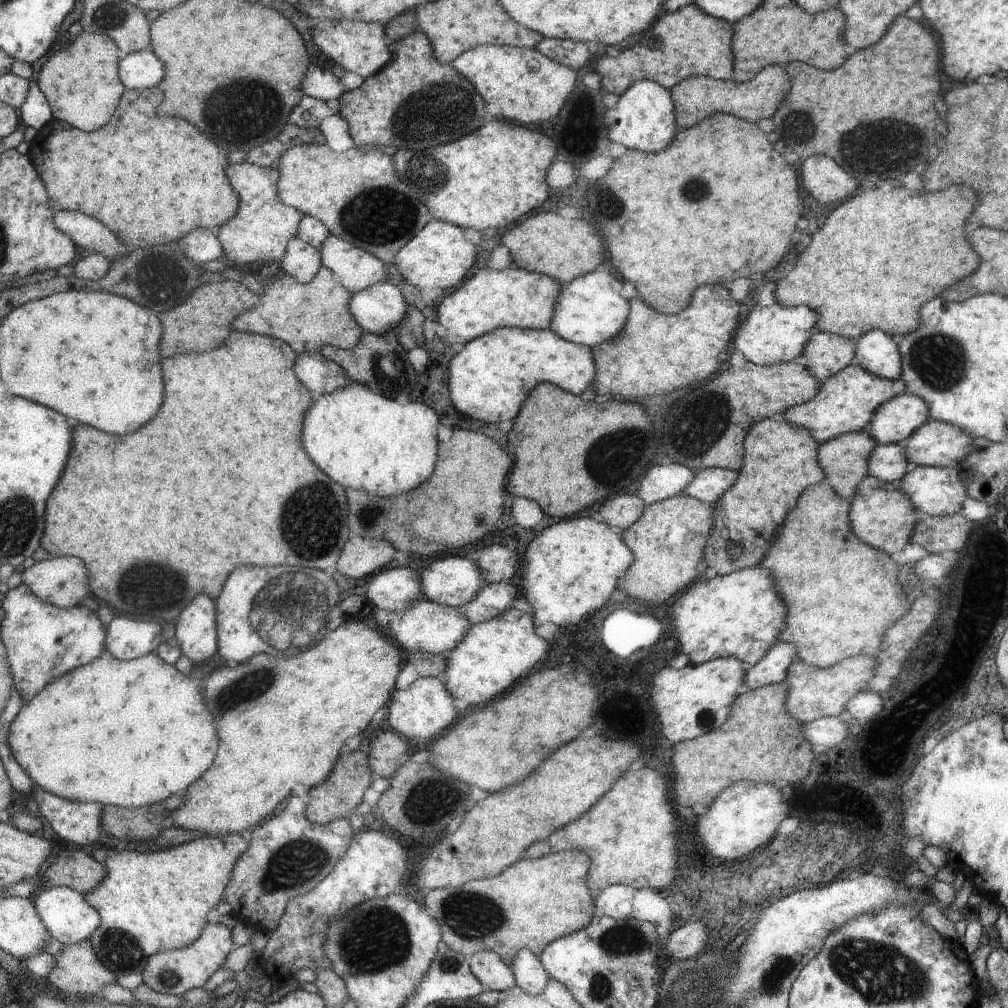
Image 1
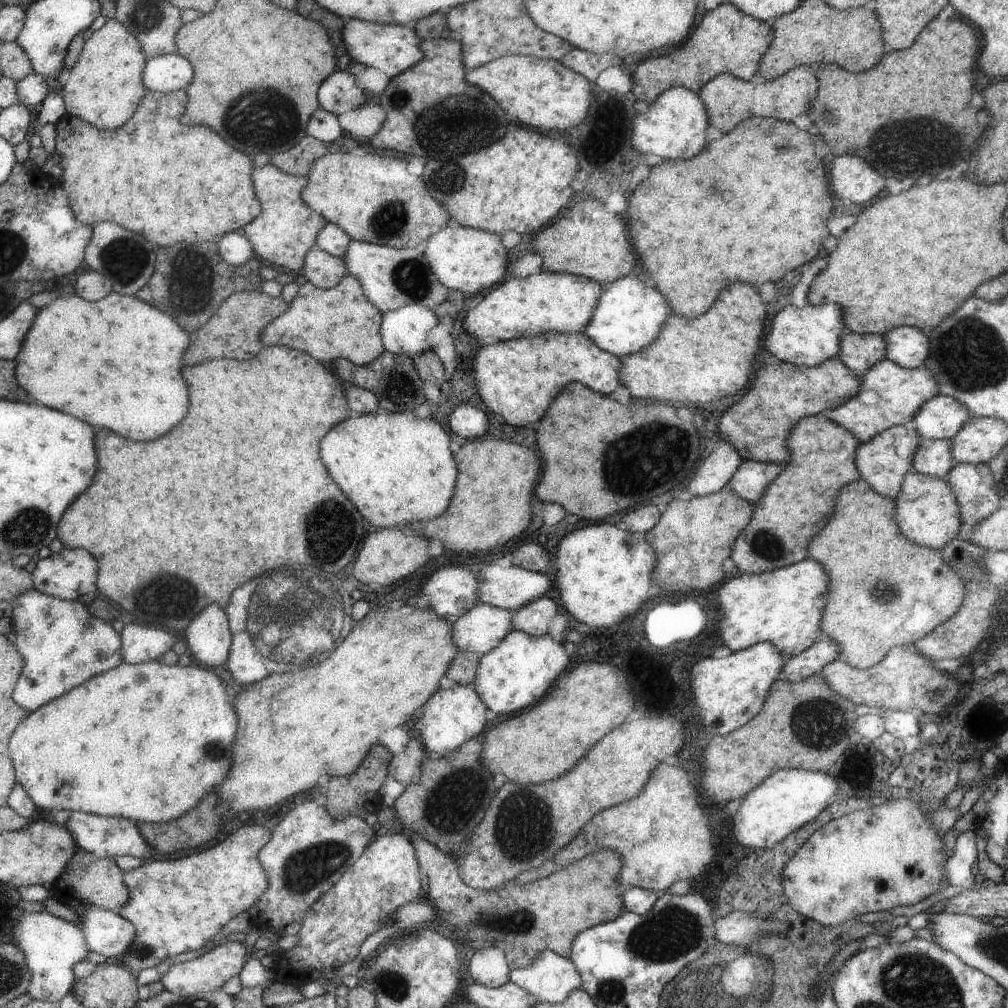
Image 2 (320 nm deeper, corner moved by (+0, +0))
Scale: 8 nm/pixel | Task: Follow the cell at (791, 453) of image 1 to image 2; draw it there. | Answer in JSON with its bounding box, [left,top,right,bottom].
[730,413,860,573]

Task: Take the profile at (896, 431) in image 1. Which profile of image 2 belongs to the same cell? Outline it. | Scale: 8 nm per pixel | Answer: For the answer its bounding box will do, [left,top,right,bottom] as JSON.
[909,395,971,439]

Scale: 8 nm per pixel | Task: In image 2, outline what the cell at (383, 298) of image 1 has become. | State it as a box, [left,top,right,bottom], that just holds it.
[380,304,438,358]

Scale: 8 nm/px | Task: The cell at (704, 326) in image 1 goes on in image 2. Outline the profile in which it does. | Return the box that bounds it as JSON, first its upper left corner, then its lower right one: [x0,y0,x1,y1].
[620,282,765,404]

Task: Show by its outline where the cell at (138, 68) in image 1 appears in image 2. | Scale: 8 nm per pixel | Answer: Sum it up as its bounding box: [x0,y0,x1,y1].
[144,54,194,93]

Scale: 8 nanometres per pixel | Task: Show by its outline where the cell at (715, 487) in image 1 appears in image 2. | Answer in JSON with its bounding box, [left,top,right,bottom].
[726,460,784,504]

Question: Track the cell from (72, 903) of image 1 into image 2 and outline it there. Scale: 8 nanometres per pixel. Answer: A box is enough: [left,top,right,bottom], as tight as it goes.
[77,906,136,961]

